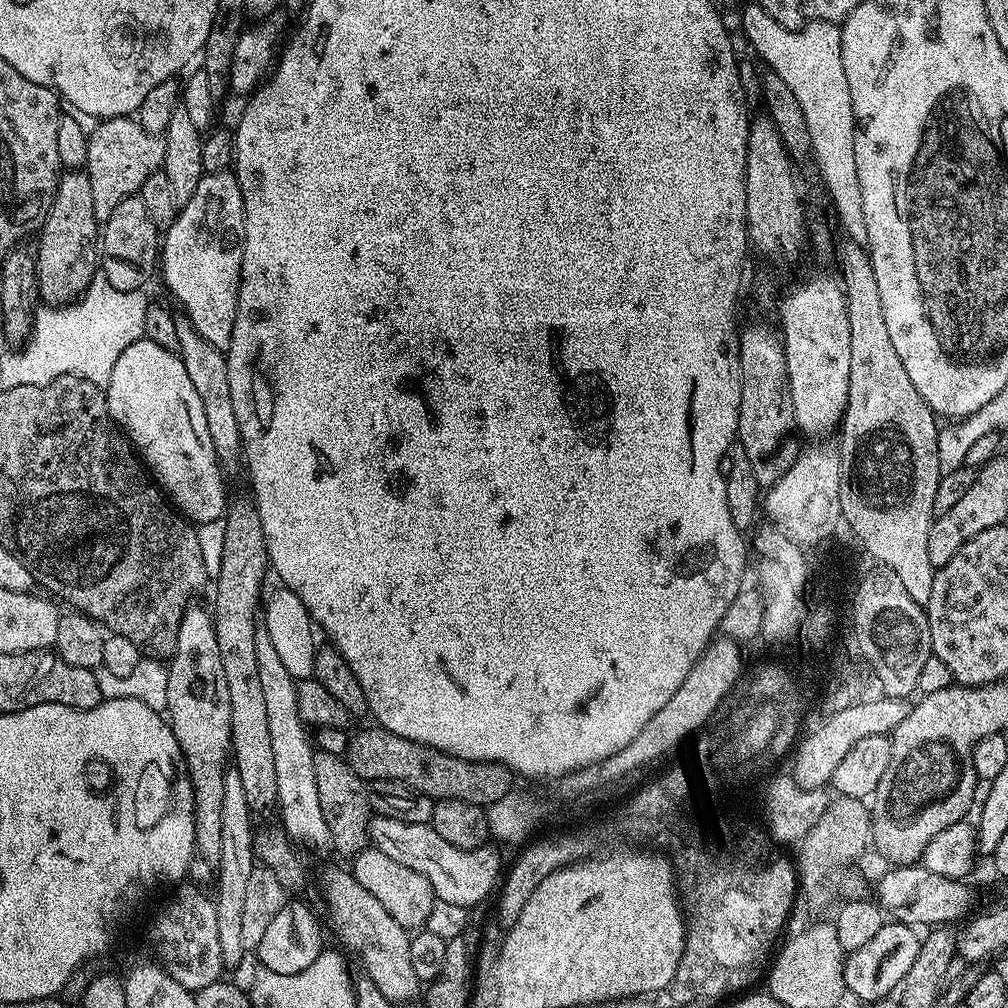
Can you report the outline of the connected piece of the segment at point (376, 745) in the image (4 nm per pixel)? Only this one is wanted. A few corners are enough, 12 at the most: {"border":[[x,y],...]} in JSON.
{"border":[[371,727],[349,739],[365,782],[402,782],[433,802],[481,806],[514,773]]}

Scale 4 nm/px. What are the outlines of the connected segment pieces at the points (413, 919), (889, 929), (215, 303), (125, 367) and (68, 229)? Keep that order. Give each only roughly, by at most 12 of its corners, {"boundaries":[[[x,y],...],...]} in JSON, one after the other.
{"boundaries":[[[371,846],[350,871],[386,914],[425,927],[437,898],[418,870]],[[885,922],[847,953],[844,986],[891,997],[918,958],[917,929]],[[210,172],[162,236],[183,315],[227,349],[240,297],[244,203]],[[135,340],[108,412],[193,525],[226,512],[222,468],[179,355]],[[68,170],[38,233],[39,299],[79,300],[98,272],[87,171]]]}

